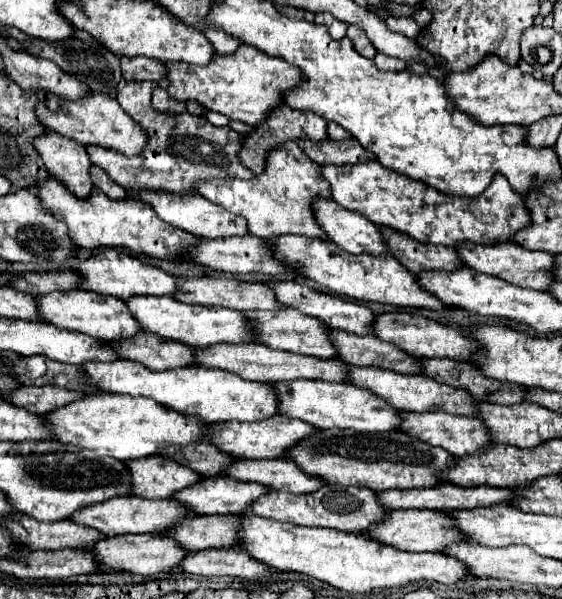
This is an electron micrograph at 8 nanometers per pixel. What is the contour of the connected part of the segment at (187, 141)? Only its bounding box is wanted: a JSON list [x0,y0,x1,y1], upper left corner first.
[87,82,253,192]

